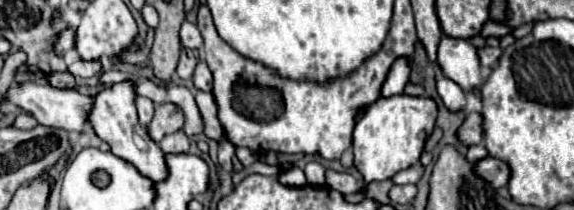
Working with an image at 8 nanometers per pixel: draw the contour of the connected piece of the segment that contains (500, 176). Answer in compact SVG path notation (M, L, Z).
M486 156L484 160L478 162L478 174L480 174L484 180L490 180L490 184L492 184L494 188L502 188L502 186L506 186L508 180L510 180L510 166L508 166L504 160Z

